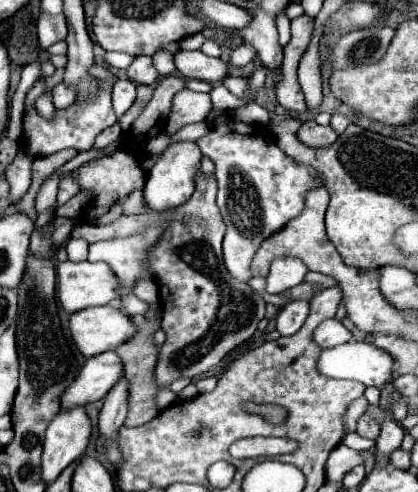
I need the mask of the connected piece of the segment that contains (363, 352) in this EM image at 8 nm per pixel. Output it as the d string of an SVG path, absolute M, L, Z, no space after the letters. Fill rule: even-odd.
M350 340L342 346L322 350L322 354L316 362L316 370L328 378L358 380L364 386L376 386L376 388L384 388L390 382L392 368L394 368L394 358L390 354L386 354L384 350L376 348L370 342L356 342L356 340Z

